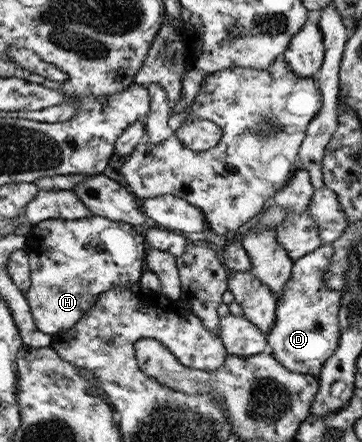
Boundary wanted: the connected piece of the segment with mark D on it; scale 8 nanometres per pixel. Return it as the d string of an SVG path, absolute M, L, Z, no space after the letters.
M321 245L311 254L295 261L292 278L284 291L277 294L276 324L267 333L269 350L294 373L319 376L323 364L337 349L343 332L342 297L339 287L327 289L322 276L331 265L335 247Z

